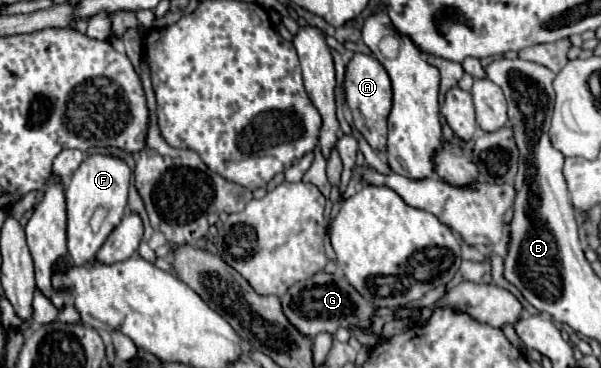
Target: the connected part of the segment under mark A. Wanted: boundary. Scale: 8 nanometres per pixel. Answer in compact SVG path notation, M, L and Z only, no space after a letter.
M354 54L354 58L346 66L344 88L346 88L346 104L354 116L354 128L364 136L364 140L374 150L382 152L386 148L386 122L392 108L390 76L374 56Z

